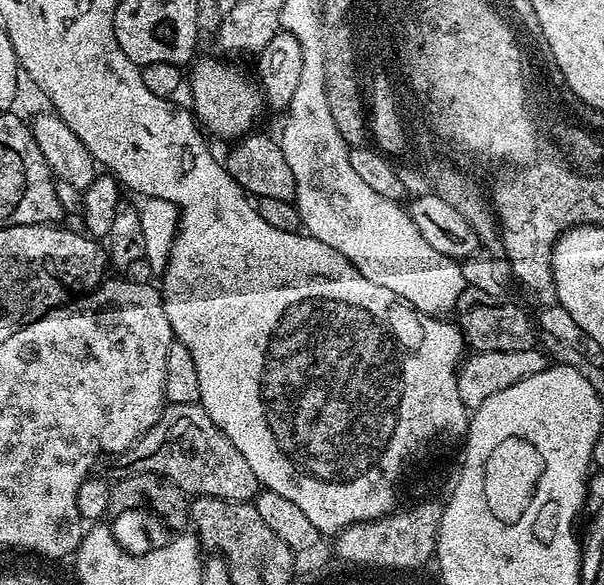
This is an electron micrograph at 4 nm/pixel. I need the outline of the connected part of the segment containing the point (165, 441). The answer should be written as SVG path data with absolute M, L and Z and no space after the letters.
M168 404L155 426L130 450L131 456L131 473L157 473L194 498L208 496L249 503L260 490L246 458L200 404Z

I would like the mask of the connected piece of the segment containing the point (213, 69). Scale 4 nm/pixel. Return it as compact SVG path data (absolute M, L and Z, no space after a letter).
M206 58L192 70L188 80L192 92L192 112L203 129L211 135L232 142L253 131L258 118L266 112L259 85L234 66Z

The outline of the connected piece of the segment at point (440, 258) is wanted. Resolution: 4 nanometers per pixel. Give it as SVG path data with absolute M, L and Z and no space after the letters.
M298 94L288 103L286 112L289 116L284 120L284 129L278 132L280 149L282 154L286 154L290 174L294 174L294 203L300 212L303 231L318 242L326 242L326 246L342 254L370 282L395 292L419 312L436 316L446 310L451 311L467 287L460 264L455 259L438 254L438 250L434 250L434 246L418 234L418 226L414 226L411 215L405 209L403 212L397 201L382 198L382 194L377 194L367 182L362 182L354 166L350 166L350 146L338 130L334 114L330 114L327 97L304 95Z

